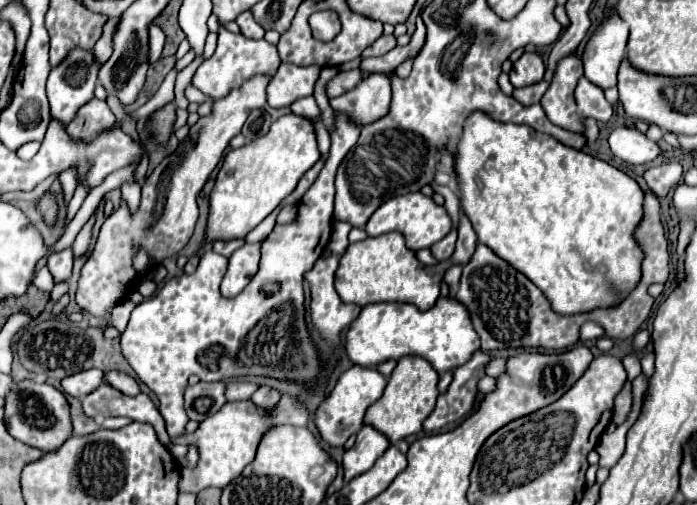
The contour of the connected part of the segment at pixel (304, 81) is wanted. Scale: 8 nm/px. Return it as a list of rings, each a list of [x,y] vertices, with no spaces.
[[[282,63],[268,85],[268,105],[286,107],[300,97],[312,95],[318,77],[320,77],[318,65],[302,67],[302,65]]]

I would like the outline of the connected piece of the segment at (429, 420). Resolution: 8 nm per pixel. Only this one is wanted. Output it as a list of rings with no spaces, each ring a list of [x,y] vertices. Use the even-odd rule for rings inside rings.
[[[476,351],[470,361],[454,369],[454,379],[446,393],[440,393],[436,399],[434,413],[430,413],[424,421],[424,431],[438,431],[450,423],[460,423],[466,419],[472,409],[478,395],[476,381],[484,377],[484,365],[488,363],[488,355],[482,351]]]

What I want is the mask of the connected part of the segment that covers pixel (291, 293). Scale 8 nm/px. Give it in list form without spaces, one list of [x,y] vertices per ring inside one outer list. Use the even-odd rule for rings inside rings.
[[[336,113],[336,129],[330,135],[332,147],[330,147],[330,157],[326,165],[322,167],[314,185],[298,201],[296,219],[288,225],[276,225],[264,239],[260,271],[254,275],[254,279],[242,293],[230,299],[220,295],[220,281],[226,273],[226,257],[214,253],[212,249],[206,249],[200,255],[198,269],[192,275],[180,275],[180,277],[168,279],[156,295],[152,295],[150,299],[134,307],[128,327],[120,337],[120,349],[124,359],[130,363],[130,367],[138,375],[138,379],[146,383],[148,389],[158,397],[160,401],[158,409],[166,421],[170,439],[180,439],[184,435],[186,423],[190,421],[182,401],[182,393],[184,393],[184,387],[188,385],[190,375],[198,375],[202,381],[222,381],[222,379],[262,375],[262,377],[300,383],[310,393],[316,393],[326,383],[328,371],[324,369],[324,363],[306,327],[302,281],[304,281],[304,273],[324,253],[330,241],[332,211],[334,211],[334,177],[346,153],[352,149],[352,145],[356,145],[358,135],[360,135],[360,129],[354,123],[350,123],[346,117],[340,117]]]

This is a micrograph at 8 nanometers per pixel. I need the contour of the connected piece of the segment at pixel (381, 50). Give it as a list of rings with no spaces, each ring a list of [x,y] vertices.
[[[382,35],[382,37],[378,37],[364,53],[362,53],[362,57],[376,57],[376,55],[384,55],[384,53],[388,53],[392,47],[396,47],[396,39],[394,39],[394,35]]]

